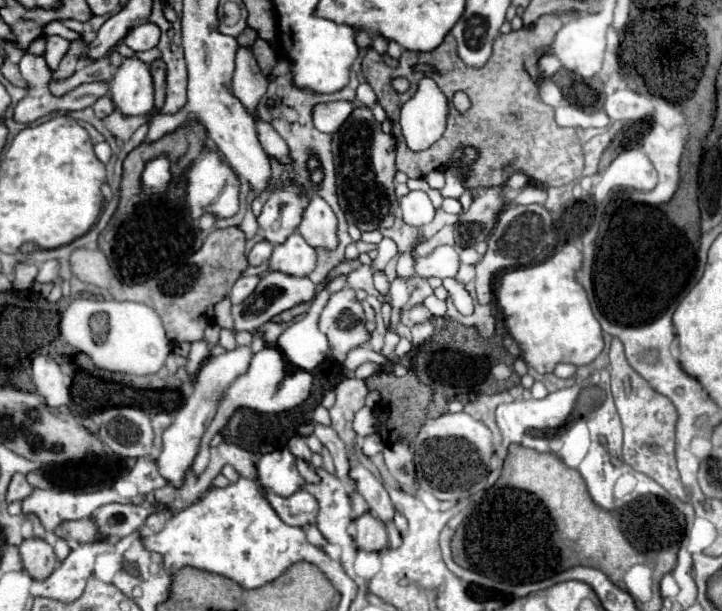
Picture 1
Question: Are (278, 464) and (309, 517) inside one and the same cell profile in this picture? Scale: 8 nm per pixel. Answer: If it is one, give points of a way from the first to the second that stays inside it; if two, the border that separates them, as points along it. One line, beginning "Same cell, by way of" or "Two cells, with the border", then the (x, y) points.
Two cells, with the border (266, 491), (272, 491), (272, 493), (282, 497), (291, 497), (302, 489)

